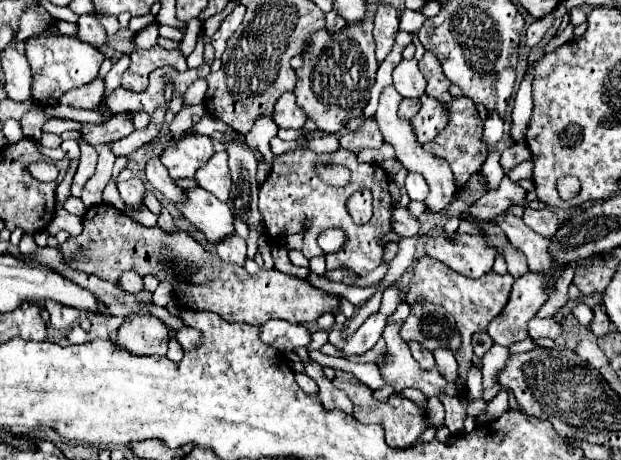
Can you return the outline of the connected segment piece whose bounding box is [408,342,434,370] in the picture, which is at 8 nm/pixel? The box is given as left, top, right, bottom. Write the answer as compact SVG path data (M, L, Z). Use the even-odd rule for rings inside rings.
M408 342L408 346L410 346L410 350L412 350L412 356L414 356L414 360L420 364L420 368L432 368L434 366L434 356L432 356L432 352L428 352L428 350L424 350L420 344L416 344L416 342Z

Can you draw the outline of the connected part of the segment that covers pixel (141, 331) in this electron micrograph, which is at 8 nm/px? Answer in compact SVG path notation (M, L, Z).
M132 314L126 318L126 322L118 328L114 344L128 352L154 352L154 340L152 336L164 336L164 346L168 346L168 328L166 326L144 326L146 322L162 322L154 316L138 316Z

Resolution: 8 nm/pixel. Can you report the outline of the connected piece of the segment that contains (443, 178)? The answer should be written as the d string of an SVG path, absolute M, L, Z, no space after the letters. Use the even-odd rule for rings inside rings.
M394 86L384 88L384 92L382 92L382 96L380 96L378 112L376 112L374 120L376 120L376 124L378 124L378 128L380 128L382 136L384 136L384 140L390 142L390 144L394 146L394 150L396 150L396 158L398 158L410 172L420 172L420 174L426 178L426 182L430 184L430 194L428 194L428 198L426 198L424 202L426 202L426 206L428 206L430 210L438 212L438 210L442 210L442 208L448 206L450 198L452 198L454 192L456 192L456 184L454 184L452 170L448 168L448 162L446 162L446 160L440 160L440 158L432 156L430 152L426 152L426 150L418 144L418 140L416 140L416 132L414 132L410 120L398 116L400 102L402 102L402 96L396 92Z

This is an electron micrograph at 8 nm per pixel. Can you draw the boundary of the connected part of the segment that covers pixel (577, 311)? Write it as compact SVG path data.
M582 302L574 306L572 314L576 316L576 320L578 320L582 326L590 326L590 324L592 324L592 320L594 320L594 312L592 312L592 308L588 308L588 306L586 306L586 304L582 304Z

